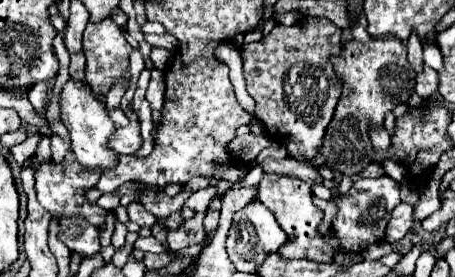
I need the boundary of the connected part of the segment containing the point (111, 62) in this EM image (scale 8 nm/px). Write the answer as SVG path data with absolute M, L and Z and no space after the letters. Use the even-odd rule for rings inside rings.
M103 18L101 22L89 22L87 24L87 28L83 32L83 54L85 54L87 84L91 86L91 90L97 96L105 96L115 86L115 82L119 82L121 78L127 78L127 86L129 86L129 78L131 78L131 74L129 74L131 46L123 38L123 34L119 32L119 26L111 18Z

